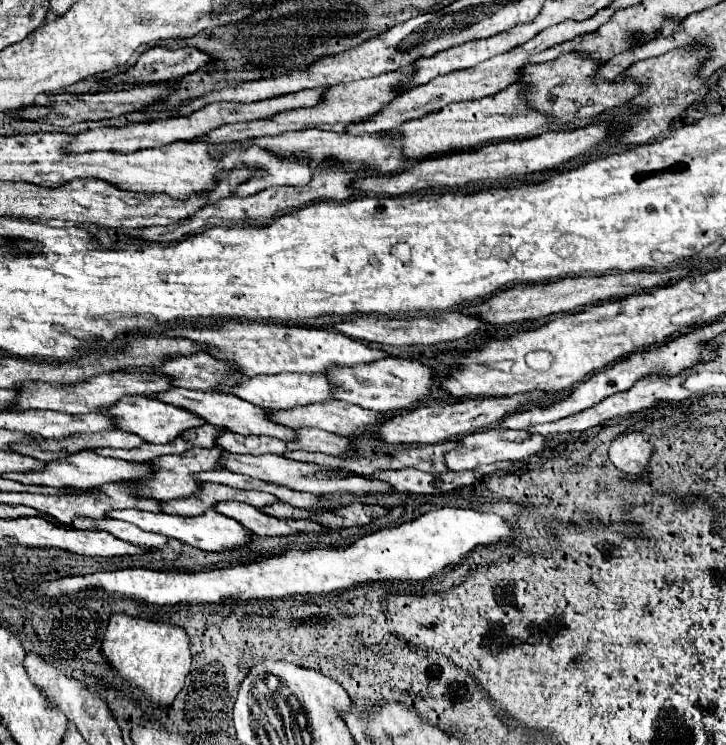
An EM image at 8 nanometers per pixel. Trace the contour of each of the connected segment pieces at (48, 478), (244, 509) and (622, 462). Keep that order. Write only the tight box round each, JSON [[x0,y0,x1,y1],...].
[[3,452,151,488],[215,502,293,536],[609,432,653,476]]

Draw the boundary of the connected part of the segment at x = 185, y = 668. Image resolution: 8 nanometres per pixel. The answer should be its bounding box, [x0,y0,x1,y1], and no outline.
[103,614,191,706]

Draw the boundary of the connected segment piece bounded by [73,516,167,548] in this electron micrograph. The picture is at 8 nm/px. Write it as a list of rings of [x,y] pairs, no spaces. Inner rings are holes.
[[[77,516],[77,518],[73,518],[73,526],[81,528],[81,530],[105,530],[119,540],[125,540],[125,542],[131,542],[131,544],[137,544],[137,546],[147,546],[147,548],[161,548],[161,546],[167,544],[165,536],[139,530],[133,524],[111,520],[111,518],[95,520],[95,518],[79,518]]]

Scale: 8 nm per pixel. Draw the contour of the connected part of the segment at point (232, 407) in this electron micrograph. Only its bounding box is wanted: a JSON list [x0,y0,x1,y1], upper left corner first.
[151,388,295,440]

